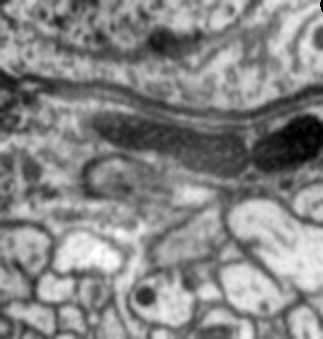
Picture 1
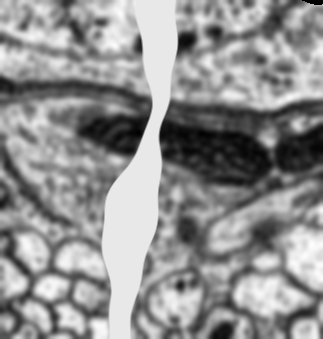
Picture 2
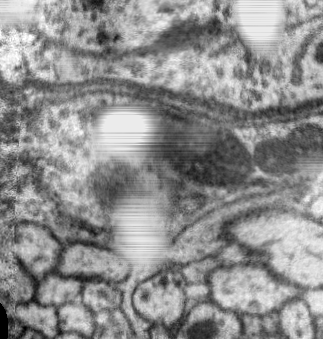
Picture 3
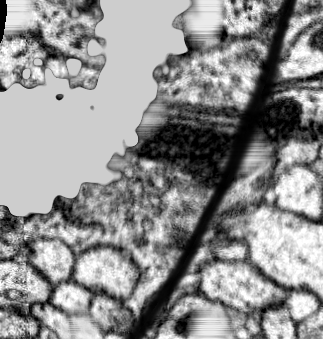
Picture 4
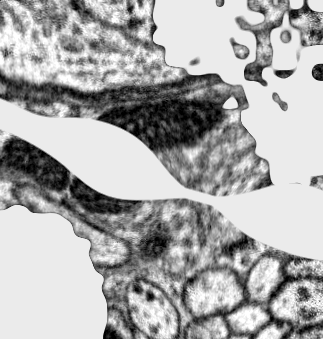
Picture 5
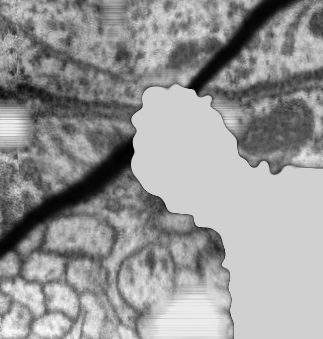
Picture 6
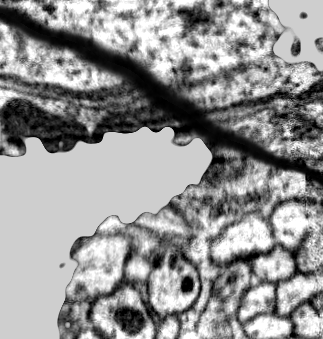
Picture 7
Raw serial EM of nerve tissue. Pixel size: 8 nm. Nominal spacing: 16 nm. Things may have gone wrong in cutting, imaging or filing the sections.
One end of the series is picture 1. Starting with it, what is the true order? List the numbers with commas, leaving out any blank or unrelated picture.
1, 7, 3, 6, 4, 2, 5

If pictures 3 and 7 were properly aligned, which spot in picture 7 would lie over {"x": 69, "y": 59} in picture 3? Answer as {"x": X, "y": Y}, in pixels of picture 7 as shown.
{"x": 232, "y": 82}

